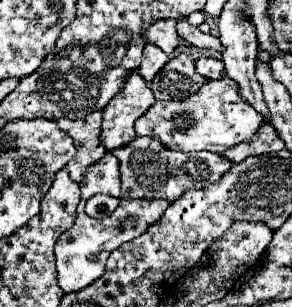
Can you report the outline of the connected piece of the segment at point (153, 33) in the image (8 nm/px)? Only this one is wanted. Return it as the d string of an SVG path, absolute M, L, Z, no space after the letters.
M162 19L162 21L152 23L146 29L146 37L148 37L148 43L158 45L168 55L180 45L180 37L176 33L176 21L174 19Z

